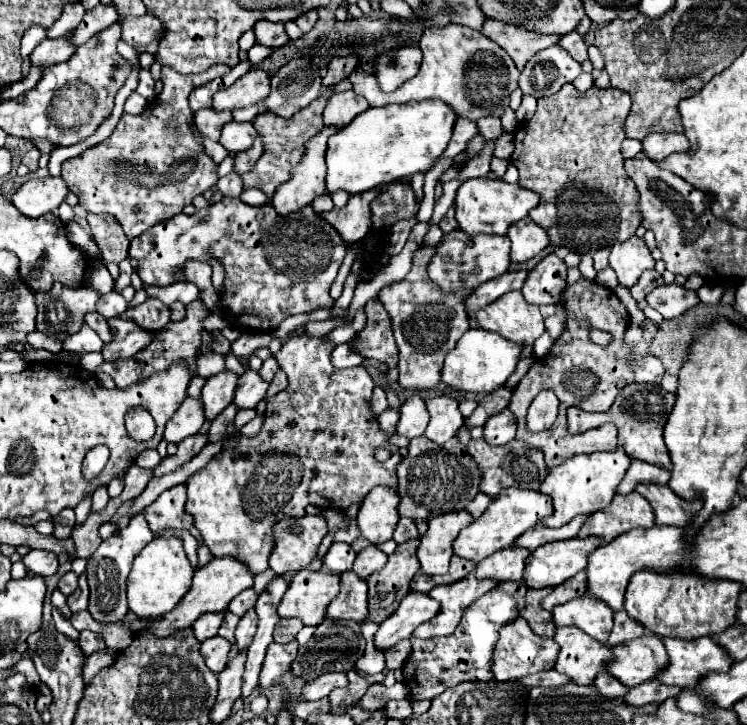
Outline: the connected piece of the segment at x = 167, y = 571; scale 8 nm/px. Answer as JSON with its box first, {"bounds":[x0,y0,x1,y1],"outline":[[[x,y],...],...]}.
{"bounds":[127,538,193,618],"outline":[[[155,538],[151,540],[133,560],[131,574],[127,578],[127,602],[129,610],[137,618],[151,618],[151,616],[163,616],[165,612],[173,610],[177,602],[187,594],[191,588],[193,578],[193,566],[189,564],[183,544],[179,538]]]}

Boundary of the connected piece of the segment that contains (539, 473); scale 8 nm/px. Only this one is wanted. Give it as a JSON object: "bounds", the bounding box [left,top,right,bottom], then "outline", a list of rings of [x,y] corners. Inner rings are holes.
{"bounds":[467,438,547,498],"outline":[[[479,438],[479,440],[469,442],[467,452],[471,454],[477,468],[483,472],[479,490],[485,492],[491,498],[495,498],[503,488],[511,488],[511,486],[523,488],[523,490],[537,490],[539,484],[547,476],[545,462],[543,462],[543,452],[539,452],[539,448],[531,448],[527,444],[519,444],[517,440],[513,440],[505,446],[489,446],[487,442],[483,442]]]}

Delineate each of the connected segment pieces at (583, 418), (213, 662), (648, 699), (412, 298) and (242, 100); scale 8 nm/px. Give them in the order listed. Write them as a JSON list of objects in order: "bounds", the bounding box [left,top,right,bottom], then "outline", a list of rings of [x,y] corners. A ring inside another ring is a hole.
[{"bounds":[567,386,675,470],"outline":[[[627,386],[619,392],[613,406],[607,412],[585,412],[577,406],[567,408],[567,430],[571,434],[581,434],[585,430],[597,428],[605,422],[611,422],[619,430],[619,446],[627,452],[629,458],[657,464],[663,470],[671,470],[671,456],[663,442],[663,426],[675,404],[675,398],[663,392],[659,386]]]},{"bounds":[201,636,231,674],"outline":[[[213,636],[201,644],[201,654],[205,658],[205,664],[219,674],[227,666],[227,654],[231,650],[231,644],[223,640],[221,636]]]},{"bounds":[625,680,679,706],"outline":[[[647,680],[639,686],[633,686],[627,694],[625,694],[625,702],[631,704],[631,706],[643,706],[643,704],[651,704],[651,702],[665,702],[667,698],[675,696],[679,692],[679,688],[675,686],[665,686],[657,680]]]},{"bounds":[379,248,469,390],"outline":[[[419,248],[413,254],[411,272],[397,284],[385,286],[379,292],[379,300],[387,308],[393,324],[395,342],[399,346],[399,380],[397,384],[405,390],[429,390],[441,382],[441,366],[445,356],[455,348],[457,340],[469,330],[467,312],[463,312],[463,296],[467,292],[459,292],[459,296],[443,296],[437,288],[433,288],[427,276],[427,264],[433,256],[433,248]]]},{"bounds":[213,70,269,110],"outline":[[[249,70],[245,76],[237,78],[235,84],[231,84],[225,90],[219,90],[213,96],[213,110],[235,110],[235,108],[247,108],[253,104],[259,104],[267,98],[269,92],[269,76],[261,70]]]}]

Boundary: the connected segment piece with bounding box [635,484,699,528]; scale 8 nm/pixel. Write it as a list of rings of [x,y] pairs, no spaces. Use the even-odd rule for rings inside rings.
[[[639,484],[635,488],[635,492],[645,496],[649,500],[649,504],[653,506],[657,526],[685,528],[687,520],[691,516],[695,516],[695,512],[699,510],[699,502],[691,502],[691,504],[683,502],[683,498],[679,498],[675,492],[671,492],[669,486]]]

